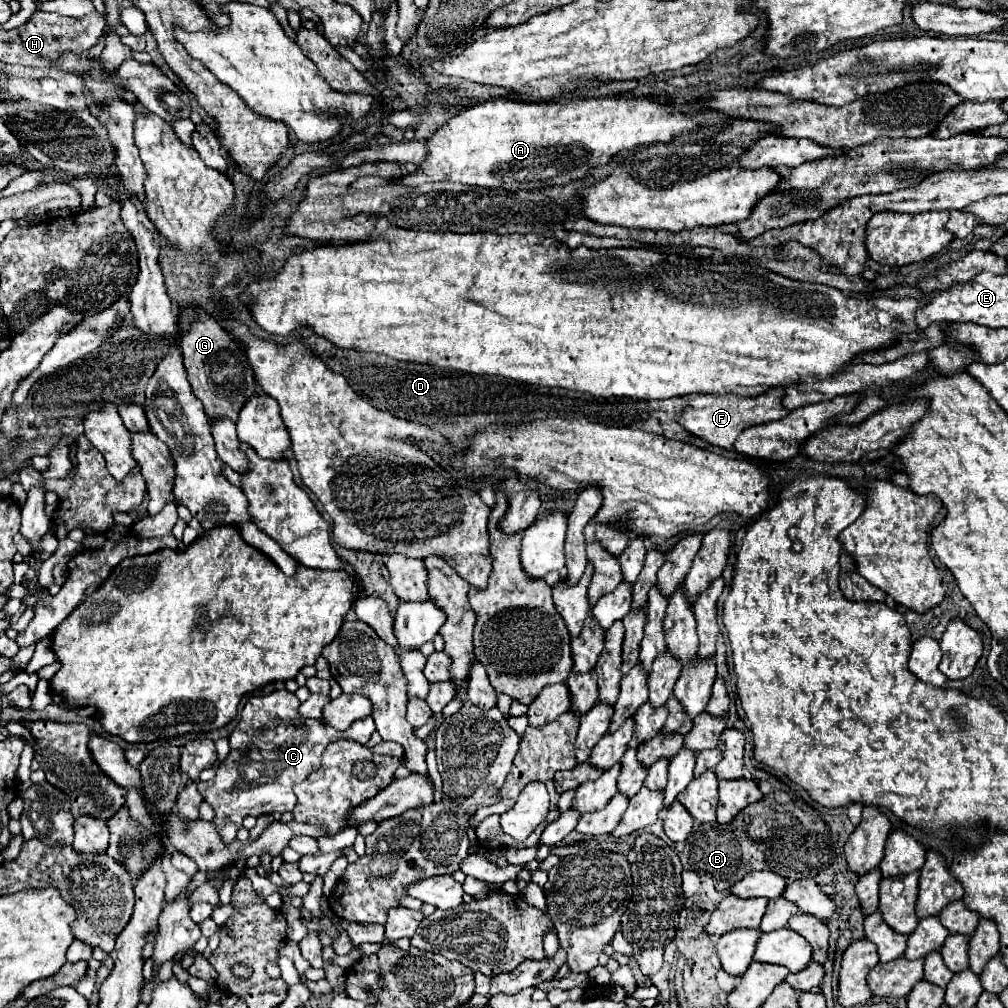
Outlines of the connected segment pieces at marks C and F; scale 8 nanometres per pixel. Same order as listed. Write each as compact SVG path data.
M275 690L267 696L253 696L241 712L235 732L229 736L231 752L217 768L215 780L199 782L199 794L215 810L215 828L223 842L233 842L245 816L291 812L295 808L293 786L303 782L317 766L325 746L337 738L367 744L375 732L371 716L357 720L347 732L329 730L321 720L303 720L297 714L299 700L289 690Z
M781 388L767 390L765 394L761 394L757 398L737 398L737 396L731 396L731 394L725 396L725 398L713 398L713 396L697 396L697 394L693 394L687 408L677 416L677 422L689 434L705 440L707 444L723 448L723 450L731 450L735 438L745 428L767 424L767 422L773 422L773 420L781 420L781 416L789 414L781 406L781 398L783 398Z

